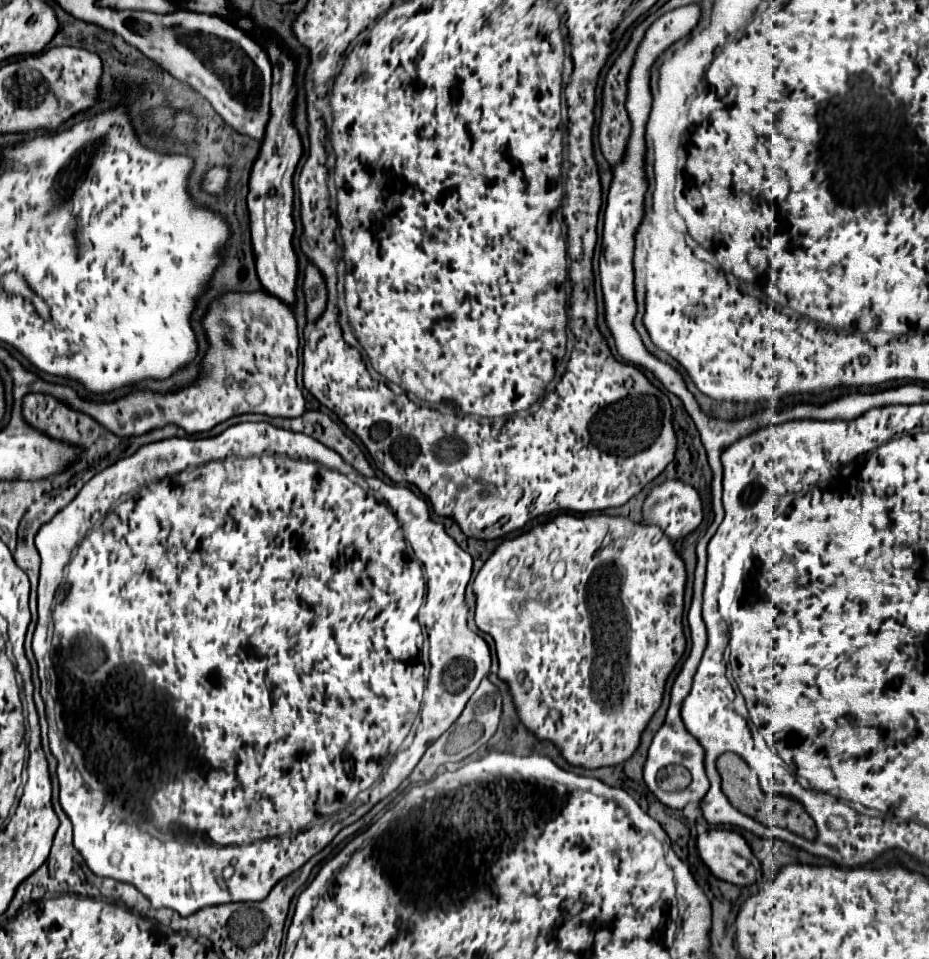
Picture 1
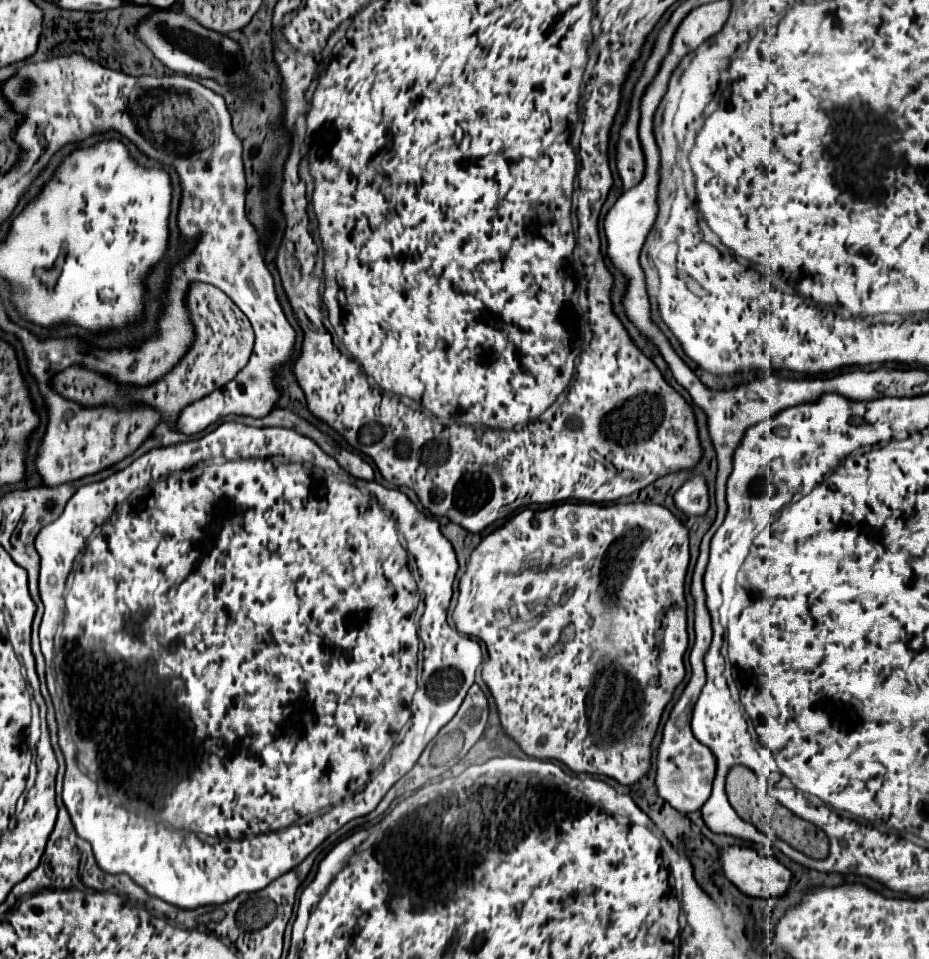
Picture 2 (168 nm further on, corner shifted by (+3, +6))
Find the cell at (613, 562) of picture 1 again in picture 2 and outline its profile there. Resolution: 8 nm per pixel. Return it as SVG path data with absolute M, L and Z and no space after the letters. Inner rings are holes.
M566 501L550 507L549 510L526 508L519 514L515 514L511 520L507 520L501 528L497 528L495 532L491 532L489 536L485 536L481 540L481 544L471 552L469 562L467 562L467 572L460 579L459 602L453 612L453 622L461 634L477 636L485 642L487 652L489 652L489 660L485 662L485 666L481 670L483 682L487 684L487 688L495 700L503 732L511 740L515 740L527 756L541 758L541 760L559 760L573 774L609 776L623 786L637 784L647 772L646 776L653 774L653 782L655 782L657 749L662 739L664 725L691 677L689 655L695 641L694 600L691 595L691 582L698 556L699 552L697 552L697 556L693 556L690 545L689 561L689 530L687 530L687 526L677 516L673 516L673 512L667 510L665 506L647 504L647 502L599 506L599 504L577 504L577 502ZM527 570L535 572L535 584L497 584L497 580L501 576L521 574ZM557 576L561 576L561 596L553 596L553 600L549 600L545 588L549 588L549 592L553 592L551 584L557 580ZM515 590L529 590L529 592L525 592L525 606L529 604L527 608L531 610L531 616L541 616L537 622L529 624L529 628L525 628L525 630L511 628L513 624L517 624L517 610L525 610L523 604L517 604Z

